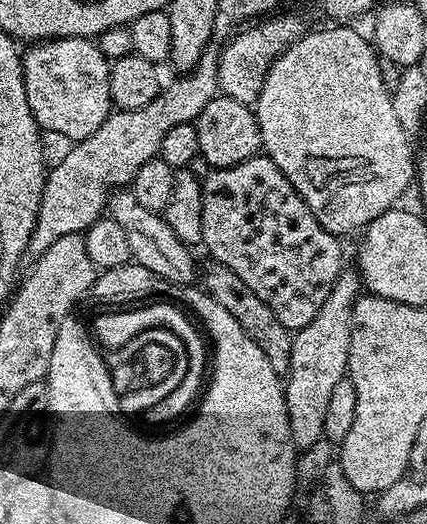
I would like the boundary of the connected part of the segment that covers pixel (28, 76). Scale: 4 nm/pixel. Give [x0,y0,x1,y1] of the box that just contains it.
[23,38,114,143]

